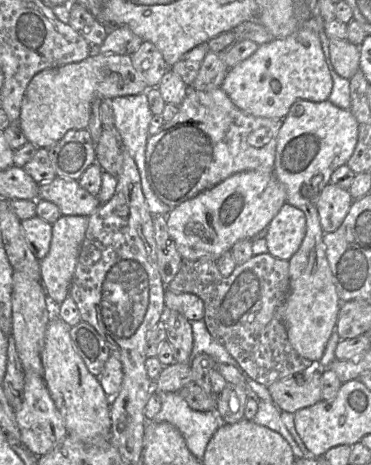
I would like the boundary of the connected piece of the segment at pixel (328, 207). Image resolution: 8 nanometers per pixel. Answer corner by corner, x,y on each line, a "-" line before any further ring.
328,183
317,201
320,224
324,233
336,231
345,219
353,198
349,190

